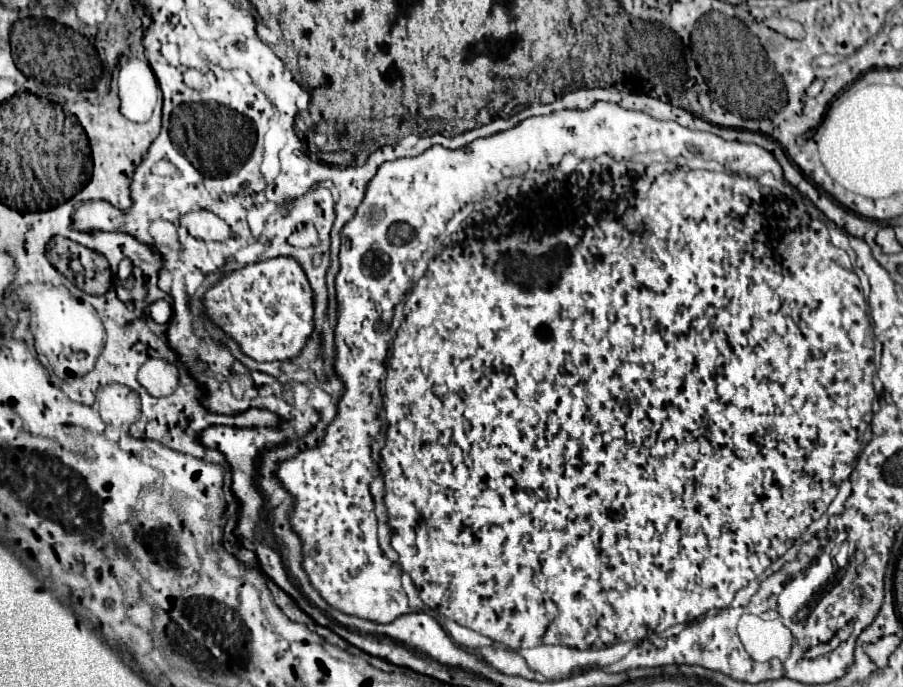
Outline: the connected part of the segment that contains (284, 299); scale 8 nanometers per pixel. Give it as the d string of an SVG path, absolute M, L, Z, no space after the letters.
M276 257L226 273L204 295L208 317L256 361L286 361L302 353L314 331L314 293L292 257Z

